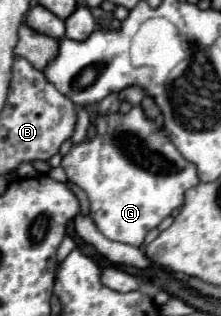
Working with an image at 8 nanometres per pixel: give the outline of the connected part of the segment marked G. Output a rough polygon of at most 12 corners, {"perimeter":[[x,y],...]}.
{"perimeter":[[97,115],[61,167],[95,227],[139,247],[199,185],[145,115]]}

